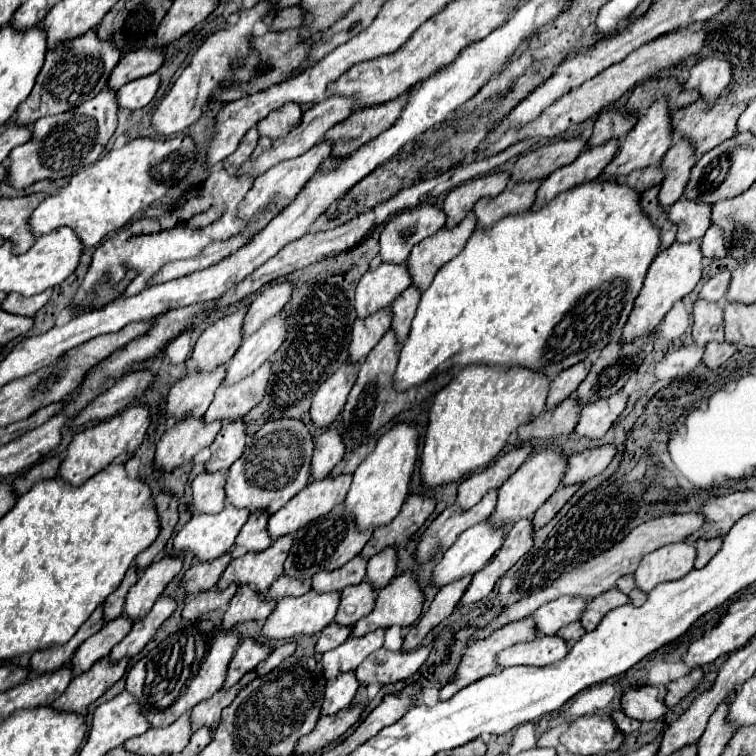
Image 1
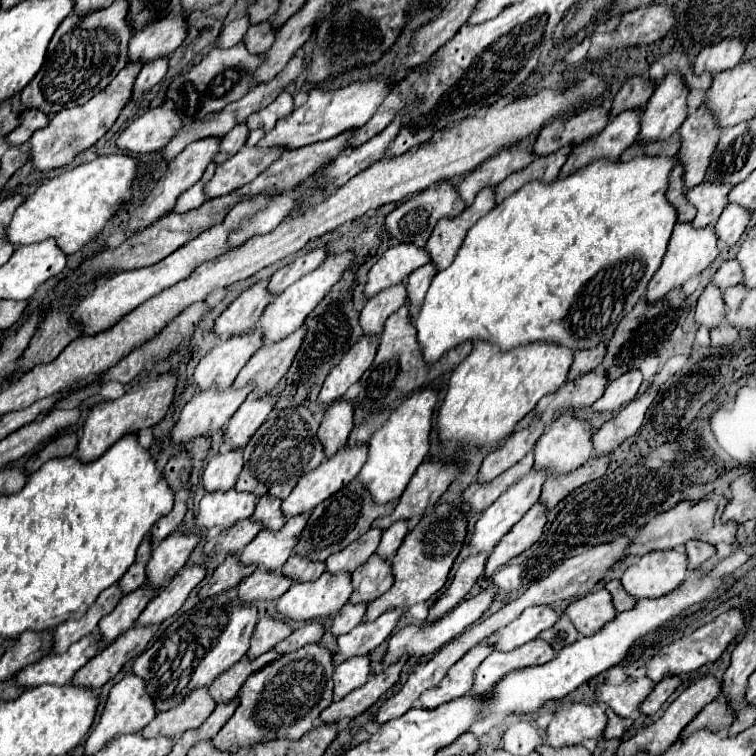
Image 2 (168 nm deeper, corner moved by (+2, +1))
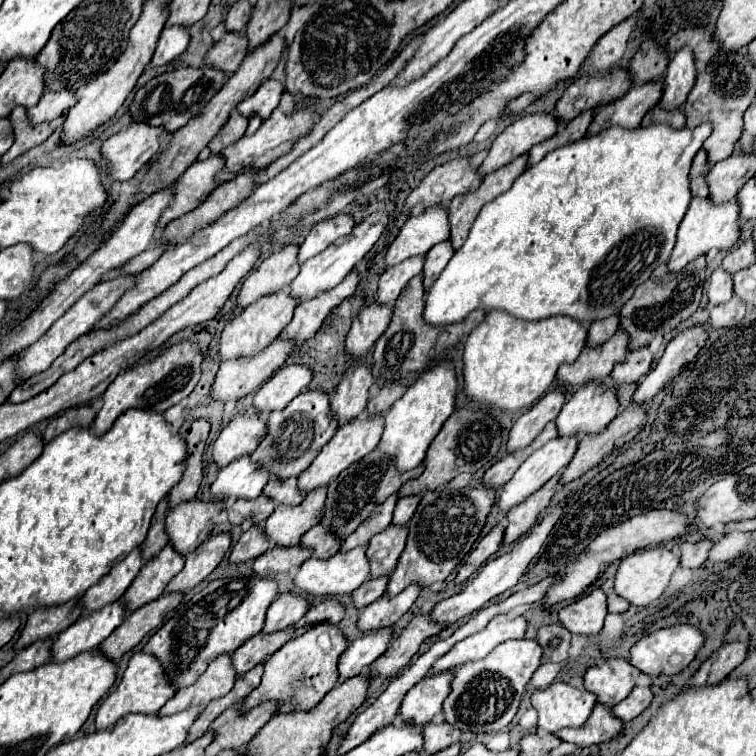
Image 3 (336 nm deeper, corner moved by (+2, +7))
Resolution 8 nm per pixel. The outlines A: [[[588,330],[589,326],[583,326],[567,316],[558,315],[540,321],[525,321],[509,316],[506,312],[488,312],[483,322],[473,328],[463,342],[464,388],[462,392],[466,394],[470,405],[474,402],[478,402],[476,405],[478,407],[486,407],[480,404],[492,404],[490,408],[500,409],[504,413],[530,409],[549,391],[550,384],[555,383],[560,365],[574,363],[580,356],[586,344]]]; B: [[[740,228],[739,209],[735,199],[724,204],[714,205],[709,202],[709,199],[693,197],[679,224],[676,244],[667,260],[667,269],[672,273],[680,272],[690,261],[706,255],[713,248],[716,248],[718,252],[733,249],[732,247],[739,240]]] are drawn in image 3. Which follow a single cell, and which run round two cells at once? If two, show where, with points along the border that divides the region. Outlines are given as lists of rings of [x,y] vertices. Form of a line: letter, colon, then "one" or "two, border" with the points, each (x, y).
A: one
B: one

